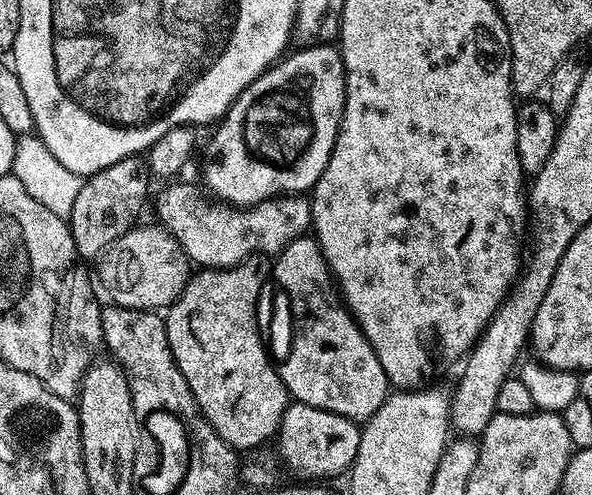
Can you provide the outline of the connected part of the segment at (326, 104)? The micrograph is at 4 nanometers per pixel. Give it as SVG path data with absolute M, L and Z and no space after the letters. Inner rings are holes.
M326 42L302 47L306 48L283 55L257 76L238 95L226 115L217 121L214 137L207 142L206 153L202 156L205 191L215 201L235 208L249 208L280 196L306 194L313 189L320 174L324 174L324 166L328 166L328 158L342 126L342 111L346 105L346 71L337 47Z

